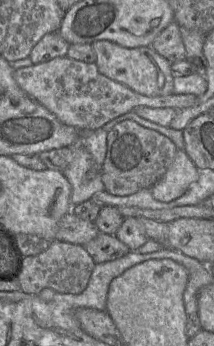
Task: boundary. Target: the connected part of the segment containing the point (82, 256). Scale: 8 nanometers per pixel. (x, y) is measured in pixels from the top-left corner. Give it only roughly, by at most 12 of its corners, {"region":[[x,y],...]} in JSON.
{"region":[[54,240],[25,257],[20,290],[80,294],[95,265],[84,246]]}

